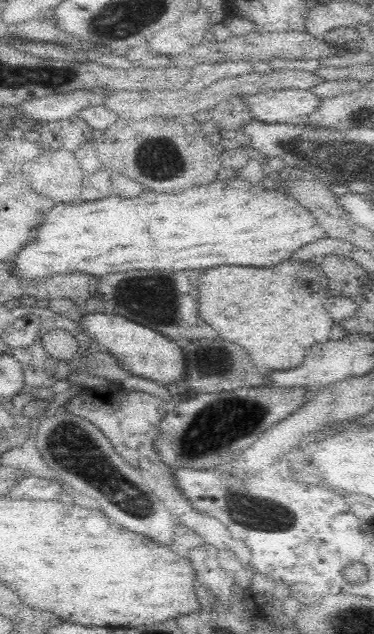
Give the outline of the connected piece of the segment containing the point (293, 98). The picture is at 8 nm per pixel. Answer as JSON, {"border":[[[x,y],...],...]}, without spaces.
{"border":[[[280,89],[247,95],[247,109],[253,119],[267,124],[289,123],[293,117],[307,116],[321,104],[317,95],[306,90]]]}

